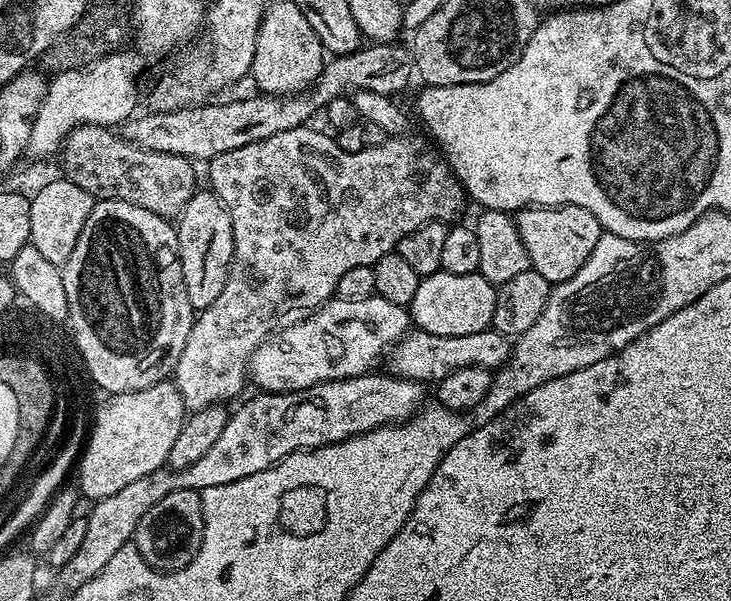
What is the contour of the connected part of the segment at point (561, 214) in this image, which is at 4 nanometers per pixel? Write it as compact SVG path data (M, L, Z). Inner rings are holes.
M561 204L555 208L525 206L515 213L514 219L526 246L530 266L552 286L574 278L574 274L582 270L586 258L590 258L594 246L598 246L602 231L598 218L594 218L590 210L573 204Z

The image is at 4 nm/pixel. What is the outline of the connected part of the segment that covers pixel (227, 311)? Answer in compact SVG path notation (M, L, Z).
M313 126L295 128L294 130L282 130L282 134L274 134L271 138L262 138L262 142L250 142L246 146L238 146L238 150L226 150L226 154L218 154L214 159L207 161L208 180L211 191L226 206L230 214L230 222L234 230L234 254L232 255L232 268L226 278L226 286L210 306L199 309L198 315L192 321L192 329L186 338L186 346L178 358L174 369L174 383L178 394L182 394L182 402L188 412L197 412L206 406L224 404L232 400L247 385L250 380L250 358L254 350L263 344L265 340L273 335L272 327L276 319L283 312L296 312L299 308L315 310L322 304L327 304L336 295L338 278L346 274L346 270L354 270L354 266L374 265L383 255L393 251L396 243L406 234L418 230L418 226L426 226L435 220L451 221L451 216L456 216L464 208L466 193L459 180L455 179L447 160L439 151L431 147L420 149L414 141L409 138L390 138L384 145L376 147L364 147L357 152L342 150L338 146L335 135L327 131L319 132Z

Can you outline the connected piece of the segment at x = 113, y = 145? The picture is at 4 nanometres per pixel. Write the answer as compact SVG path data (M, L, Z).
M79 124L62 145L63 179L74 182L74 186L82 186L93 201L121 200L142 206L142 210L150 210L150 214L179 217L186 202L190 202L192 195L198 191L197 165L178 154L162 154L140 148L125 140L123 135L116 133L115 136L114 133L112 128L97 124Z

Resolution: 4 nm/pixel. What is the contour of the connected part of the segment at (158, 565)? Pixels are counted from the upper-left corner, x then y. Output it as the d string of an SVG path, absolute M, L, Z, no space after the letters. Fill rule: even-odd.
M179 488L166 494L162 502L154 502L154 506L142 514L142 522L138 522L136 527L134 546L154 571L177 572L194 562L202 546L203 533L204 515L200 493L189 488Z

